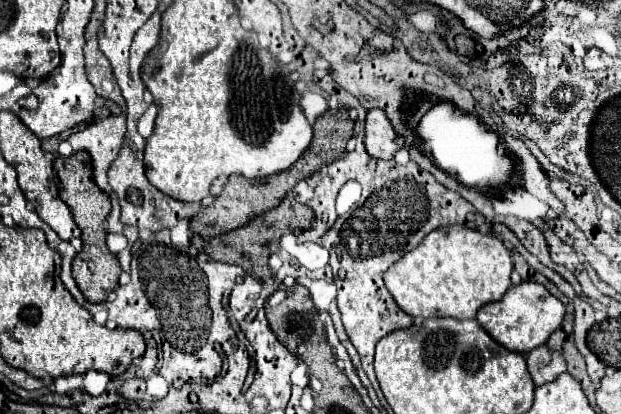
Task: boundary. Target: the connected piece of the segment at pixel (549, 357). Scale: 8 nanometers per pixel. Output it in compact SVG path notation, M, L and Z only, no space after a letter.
M540 345L534 351L530 351L526 361L528 361L528 371L536 387L554 381L558 375L566 371L564 357L558 351L548 349L546 345Z

